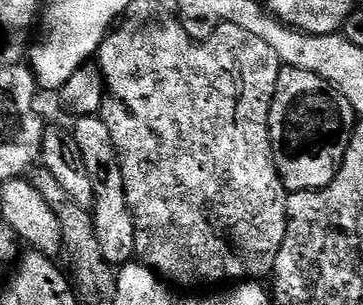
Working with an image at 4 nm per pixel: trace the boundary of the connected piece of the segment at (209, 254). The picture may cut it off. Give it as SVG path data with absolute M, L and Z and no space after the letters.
M129 16L103 39L96 53L96 68L109 99L111 96L115 100L114 117L108 120L110 143L116 153L116 168L122 177L123 193L132 221L132 247L138 255L135 257L163 281L171 285L183 284L186 288L194 288L197 284L222 284L225 280L242 282L247 278L258 278L265 268L267 271L267 257L277 249L283 234L280 227L280 196L278 200L278 192L283 191L283 186L278 180L274 160L270 157L267 133L260 127L259 117L258 120L254 117L254 107L258 104L258 83L262 80L263 49L258 39L248 34L248 30L240 30L240 26L218 24L215 32L203 44L185 44L177 40L164 25L146 16Z

